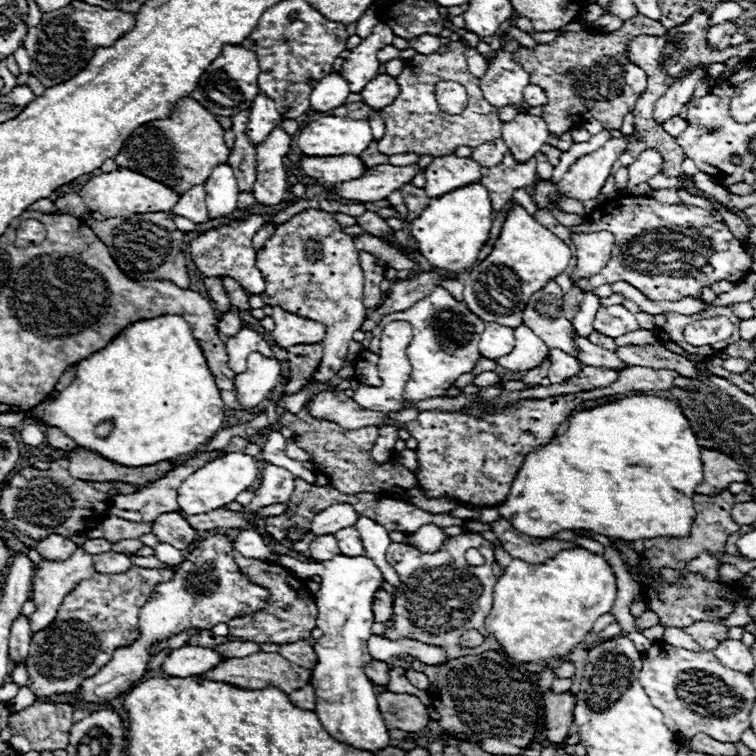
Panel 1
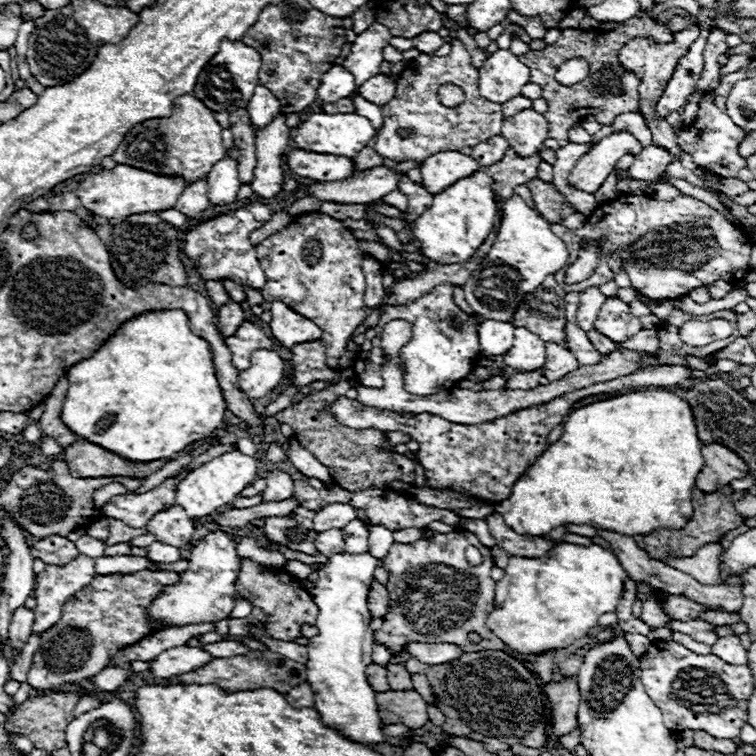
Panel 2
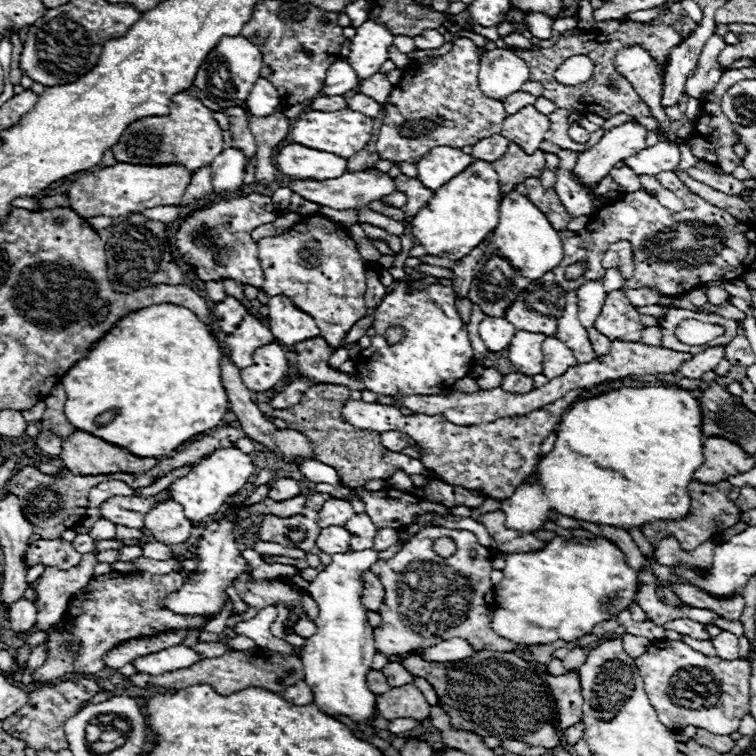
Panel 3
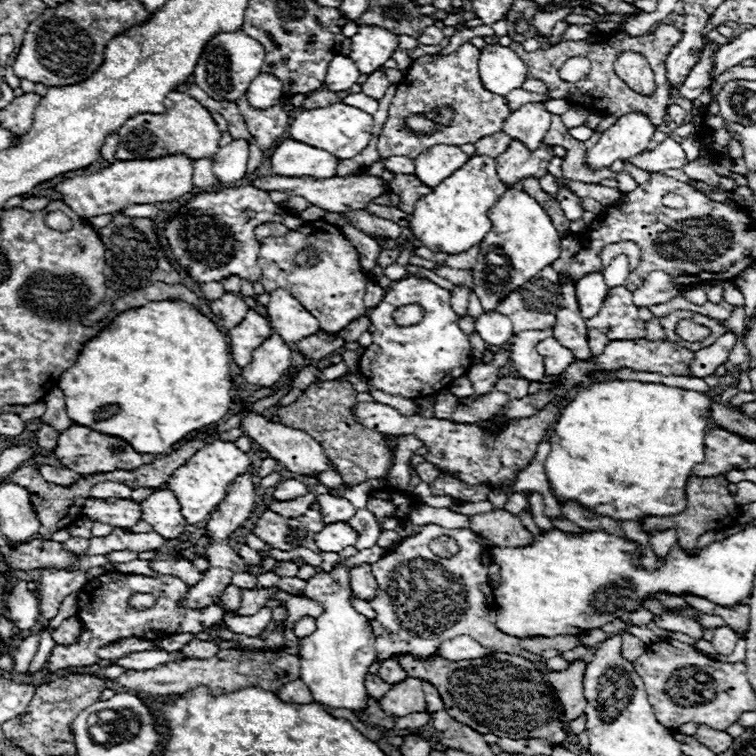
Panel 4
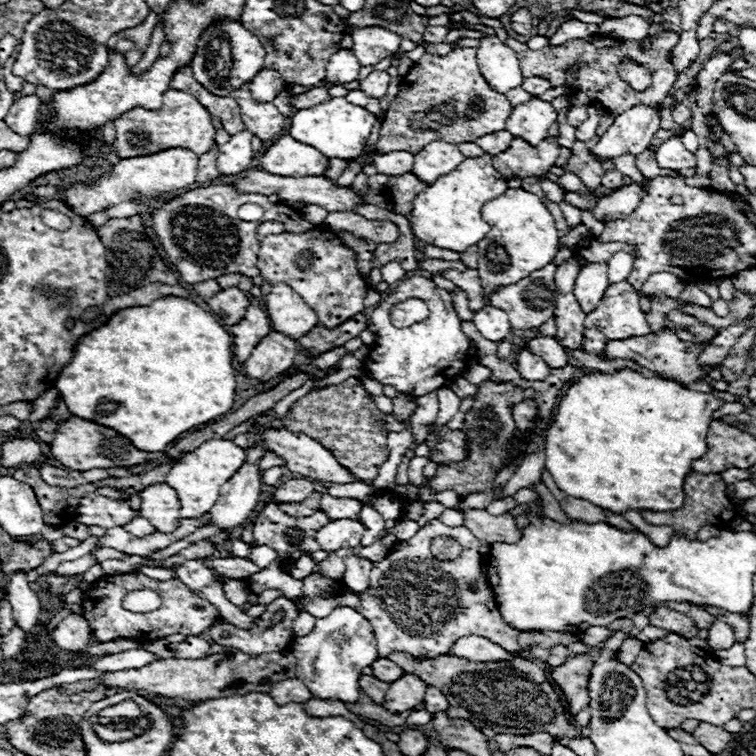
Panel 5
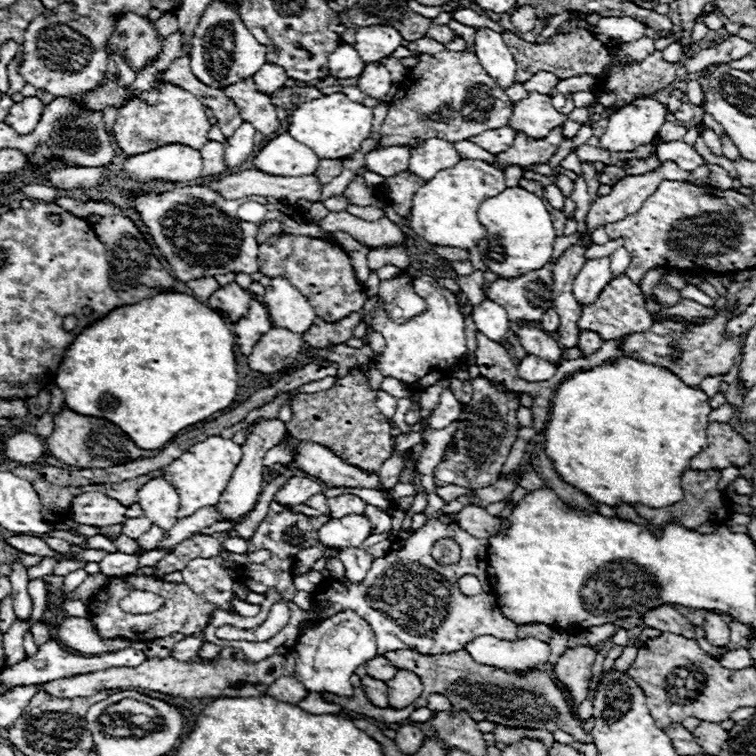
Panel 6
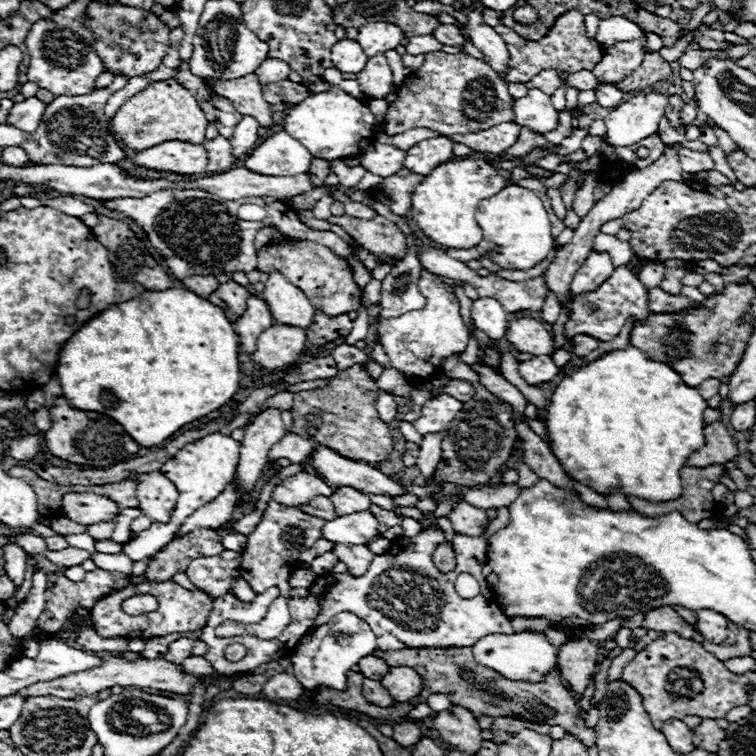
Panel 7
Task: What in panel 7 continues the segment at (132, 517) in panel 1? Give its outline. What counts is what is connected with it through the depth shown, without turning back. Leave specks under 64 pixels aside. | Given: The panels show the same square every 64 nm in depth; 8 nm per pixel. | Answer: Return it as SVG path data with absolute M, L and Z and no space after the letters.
M64 494L60 516L76 522L76 524L96 524L108 522L118 516L118 506L106 496L98 494Z

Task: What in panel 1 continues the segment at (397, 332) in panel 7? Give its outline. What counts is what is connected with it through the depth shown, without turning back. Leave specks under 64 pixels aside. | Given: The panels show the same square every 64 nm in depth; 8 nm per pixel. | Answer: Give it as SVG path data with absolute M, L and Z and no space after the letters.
M436 286L430 296L424 296L408 310L392 312L392 314L384 316L380 320L380 324L372 330L374 338L370 340L370 350L360 352L358 358L354 360L354 378L366 386L382 384L382 380L378 376L378 362L376 362L378 360L378 342L380 342L382 328L392 320L406 320L412 324L412 330L414 330L414 338L412 338L410 346L406 348L406 356L412 364L412 374L410 374L410 380L406 382L406 390L404 390L404 396L408 400L424 400L424 398L444 394L462 374L472 372L472 368L476 366L476 362L480 358L478 340L480 340L480 332L484 330L484 322L474 312L470 312L464 302L456 302L446 288Z

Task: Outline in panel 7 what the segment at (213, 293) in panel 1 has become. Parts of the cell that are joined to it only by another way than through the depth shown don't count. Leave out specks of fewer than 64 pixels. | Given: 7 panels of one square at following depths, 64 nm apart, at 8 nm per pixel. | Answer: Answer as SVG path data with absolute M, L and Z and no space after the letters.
M188 276L182 280L182 284L200 296L206 296L206 298L218 288L218 282L214 276Z

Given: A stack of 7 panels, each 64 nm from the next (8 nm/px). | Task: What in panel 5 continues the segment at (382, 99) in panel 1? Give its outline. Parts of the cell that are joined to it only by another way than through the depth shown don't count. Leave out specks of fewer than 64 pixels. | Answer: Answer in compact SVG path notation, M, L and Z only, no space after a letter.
M374 70L360 82L360 90L372 98L382 98L388 90L388 84L390 76L384 70Z

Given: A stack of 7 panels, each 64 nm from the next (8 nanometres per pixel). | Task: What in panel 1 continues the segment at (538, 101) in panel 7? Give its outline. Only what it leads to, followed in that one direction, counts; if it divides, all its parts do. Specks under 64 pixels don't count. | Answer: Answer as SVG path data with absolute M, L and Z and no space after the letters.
M518 114L514 120L504 122L502 138L508 144L512 156L520 162L530 160L542 144L546 144L550 132L544 118L534 114Z

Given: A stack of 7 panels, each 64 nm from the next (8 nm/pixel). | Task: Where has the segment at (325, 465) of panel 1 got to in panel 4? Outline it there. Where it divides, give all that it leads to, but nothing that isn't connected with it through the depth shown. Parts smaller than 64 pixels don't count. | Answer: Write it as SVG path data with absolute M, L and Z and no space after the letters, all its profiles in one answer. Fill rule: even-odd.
M318 382L308 392L304 392L294 404L290 404L290 410L288 406L284 406L276 412L284 426L302 430L324 446L326 454L330 456L346 484L362 484L366 480L384 476L392 460L392 454L384 444L384 436L376 430L364 428L354 418L352 408L354 404L358 404L356 394L358 392L352 388L350 382ZM424 462L422 468L416 468L416 470L418 470L422 482L426 482L426 484L430 484L430 482L440 474L440 470L438 470L434 464L430 464L430 462Z

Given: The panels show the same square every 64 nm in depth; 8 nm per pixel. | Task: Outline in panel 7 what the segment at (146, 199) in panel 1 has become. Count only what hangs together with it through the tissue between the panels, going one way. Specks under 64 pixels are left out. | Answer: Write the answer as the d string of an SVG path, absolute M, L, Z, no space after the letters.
M168 140L136 154L136 164L178 174L200 174L206 170L208 152L204 144Z

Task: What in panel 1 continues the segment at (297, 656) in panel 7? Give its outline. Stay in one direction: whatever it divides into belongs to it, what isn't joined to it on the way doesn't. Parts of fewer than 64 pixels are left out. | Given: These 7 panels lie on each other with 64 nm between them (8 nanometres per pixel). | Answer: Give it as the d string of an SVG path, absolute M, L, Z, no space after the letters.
M282 554L280 564L288 568L294 576L310 578L318 574L320 590L314 592L318 606L316 626L322 630L322 638L314 640L312 648L316 654L316 666L310 674L310 684L316 692L316 708L322 726L340 742L350 744L360 750L376 752L390 744L386 722L378 710L374 684L366 678L364 666L372 660L368 652L368 638L372 636L370 626L374 622L372 600L380 588L382 572L366 556L334 556L326 562L300 562Z

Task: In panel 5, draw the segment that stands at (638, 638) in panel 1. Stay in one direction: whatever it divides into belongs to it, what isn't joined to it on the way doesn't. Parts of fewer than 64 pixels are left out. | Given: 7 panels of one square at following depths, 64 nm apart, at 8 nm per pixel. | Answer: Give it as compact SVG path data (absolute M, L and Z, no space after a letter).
M626 636L624 644L622 644L622 648L620 648L620 654L618 654L618 662L620 662L620 664L626 664L626 666L630 666L630 664L636 660L638 652L642 652L642 646L644 646L644 642L640 642L640 640L636 640L636 638L628 638L628 636Z

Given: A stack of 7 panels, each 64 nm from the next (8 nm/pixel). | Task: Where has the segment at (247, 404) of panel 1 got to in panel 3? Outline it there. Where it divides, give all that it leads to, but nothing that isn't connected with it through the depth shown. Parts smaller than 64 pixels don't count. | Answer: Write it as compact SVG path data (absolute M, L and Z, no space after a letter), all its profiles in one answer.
M274 340L266 346L260 346L254 352L254 364L240 370L240 376L248 390L264 392L274 388L274 384L284 376L286 370L288 370L288 358L284 346L278 340Z

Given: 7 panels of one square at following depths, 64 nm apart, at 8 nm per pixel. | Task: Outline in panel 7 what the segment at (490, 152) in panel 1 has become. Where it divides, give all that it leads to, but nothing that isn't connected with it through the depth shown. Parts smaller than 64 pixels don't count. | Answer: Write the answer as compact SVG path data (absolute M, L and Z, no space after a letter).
M502 122L494 128L482 130L482 132L474 132L474 134L456 134L450 136L452 142L460 142L472 150L480 150L480 152L504 152L510 146L516 144L520 134L520 126L516 122Z

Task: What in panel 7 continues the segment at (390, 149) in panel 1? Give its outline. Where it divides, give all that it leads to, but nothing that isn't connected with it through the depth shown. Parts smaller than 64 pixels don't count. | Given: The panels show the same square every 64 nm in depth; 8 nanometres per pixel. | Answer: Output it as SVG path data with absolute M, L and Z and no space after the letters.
M442 50L428 52L424 58L424 64L418 70L410 72L408 78L400 84L398 98L386 112L388 114L386 132L400 134L404 130L412 130L412 128L420 128L420 126L438 130L442 134L480 132L480 130L492 128L504 120L514 120L512 102L514 102L514 98L508 92L508 82L486 62L476 60L468 54L446 54Z

